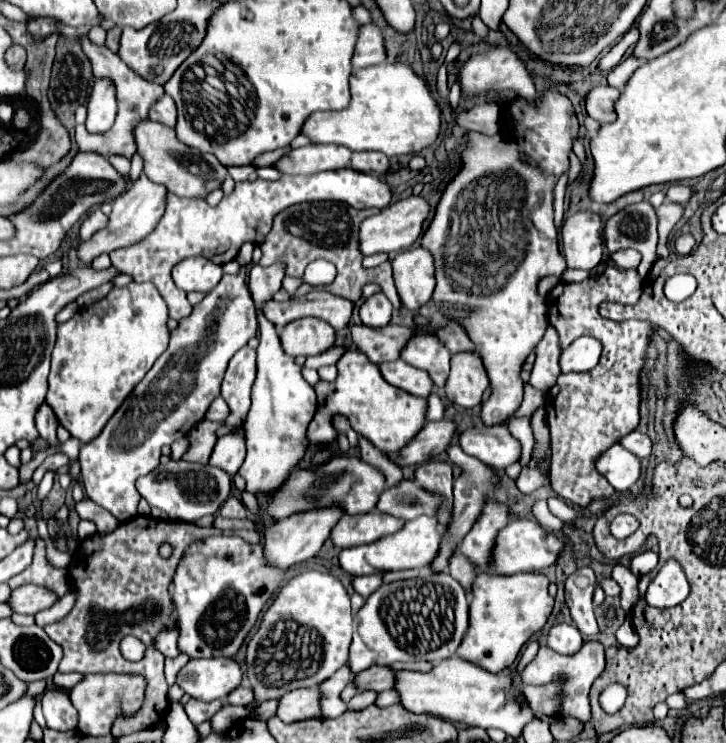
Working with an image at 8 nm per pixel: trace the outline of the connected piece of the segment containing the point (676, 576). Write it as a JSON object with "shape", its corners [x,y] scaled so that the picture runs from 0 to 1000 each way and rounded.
{"shape":[[[923,752],[897,783],[888,808],[905,818],[921,818],[938,813],[949,799],[949,786],[938,760]]]}

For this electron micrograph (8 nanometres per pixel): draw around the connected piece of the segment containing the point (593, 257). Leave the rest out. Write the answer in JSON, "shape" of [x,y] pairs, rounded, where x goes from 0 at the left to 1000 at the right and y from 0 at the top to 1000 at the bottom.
{"shape":[[[809,283],[787,288],[773,310],[775,345],[784,361],[817,363],[831,347],[831,296]]]}

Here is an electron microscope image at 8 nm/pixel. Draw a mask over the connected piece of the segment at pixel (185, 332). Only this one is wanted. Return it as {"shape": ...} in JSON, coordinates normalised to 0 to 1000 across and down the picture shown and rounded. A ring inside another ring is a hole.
{"shape":[[[332,361],[326,371],[307,371],[296,390],[269,409],[258,428],[247,431],[247,439],[236,444],[230,471],[216,482],[213,493],[172,536],[139,584],[112,603],[109,622],[120,670],[150,686],[164,703],[186,697],[194,673],[186,646],[219,624],[227,598],[258,587],[282,563],[288,544],[302,533],[313,487],[340,466],[351,447],[351,409],[340,390],[340,366]]]}

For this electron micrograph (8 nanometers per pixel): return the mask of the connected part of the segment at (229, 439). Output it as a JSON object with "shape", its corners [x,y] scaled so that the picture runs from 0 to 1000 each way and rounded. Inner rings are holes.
{"shape":[[[326,576],[324,581],[310,584],[299,592],[288,624],[307,630],[313,638],[324,641],[335,619],[337,619],[337,590],[335,590],[335,576]]]}

